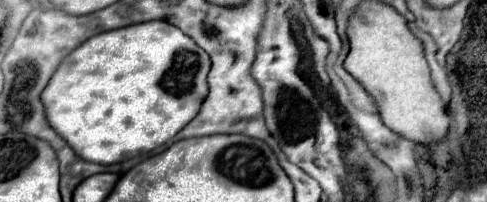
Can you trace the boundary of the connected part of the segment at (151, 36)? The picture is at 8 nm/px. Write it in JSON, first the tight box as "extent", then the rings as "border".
{"extent":[42,21,210,165],"border":[[[146,21],[114,31],[104,31],[88,41],[58,65],[54,77],[50,77],[42,91],[42,105],[50,127],[74,149],[78,157],[92,163],[112,165],[122,157],[136,157],[150,153],[152,149],[170,141],[184,125],[188,125],[204,97],[208,95],[206,75],[210,71],[210,59],[188,35],[166,21]]]}

